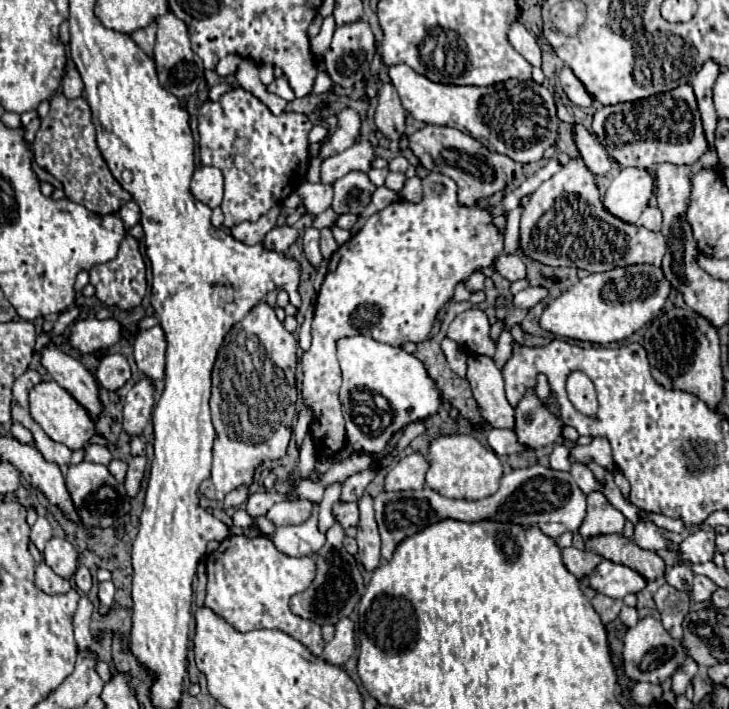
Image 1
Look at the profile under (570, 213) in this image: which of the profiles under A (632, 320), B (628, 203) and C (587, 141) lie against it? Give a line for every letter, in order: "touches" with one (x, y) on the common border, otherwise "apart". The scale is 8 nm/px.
A: touches (627, 266)
B: touches (614, 215)
C: touches (587, 167)

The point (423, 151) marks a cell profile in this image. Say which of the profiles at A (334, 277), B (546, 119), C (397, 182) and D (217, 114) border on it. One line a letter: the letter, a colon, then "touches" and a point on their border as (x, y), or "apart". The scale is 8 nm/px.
A: touches (462, 204)
B: touches (473, 138)
C: apart
D: apart

